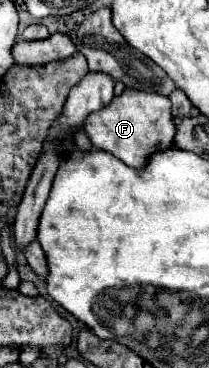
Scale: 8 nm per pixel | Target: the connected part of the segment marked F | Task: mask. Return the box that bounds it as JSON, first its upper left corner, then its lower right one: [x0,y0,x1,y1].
[84,89,176,169]

